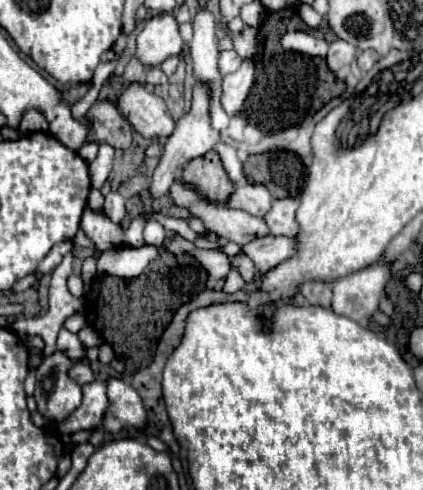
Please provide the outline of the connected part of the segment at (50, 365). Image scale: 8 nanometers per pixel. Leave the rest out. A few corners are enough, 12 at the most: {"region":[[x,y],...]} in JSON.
{"region":[[57,351],[35,369],[37,411],[59,423],[81,405],[67,375],[73,361]]}

